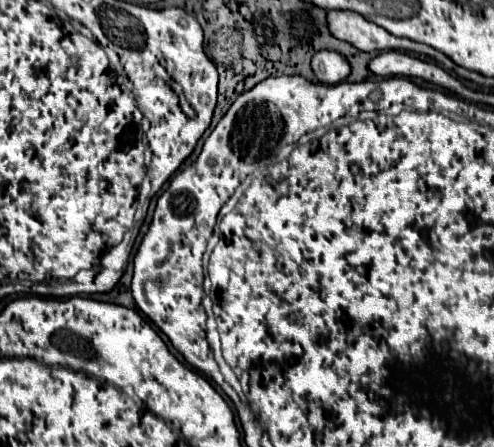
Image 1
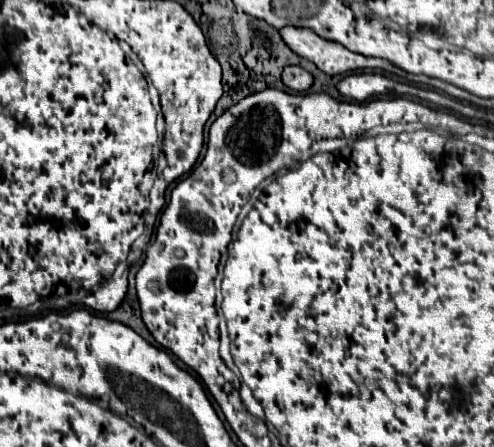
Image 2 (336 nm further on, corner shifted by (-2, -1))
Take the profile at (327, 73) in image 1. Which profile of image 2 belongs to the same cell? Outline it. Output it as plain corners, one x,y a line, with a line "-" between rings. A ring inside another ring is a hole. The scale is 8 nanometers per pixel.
286,67
282,71
282,83
294,91
308,91
312,81
312,75
302,67

